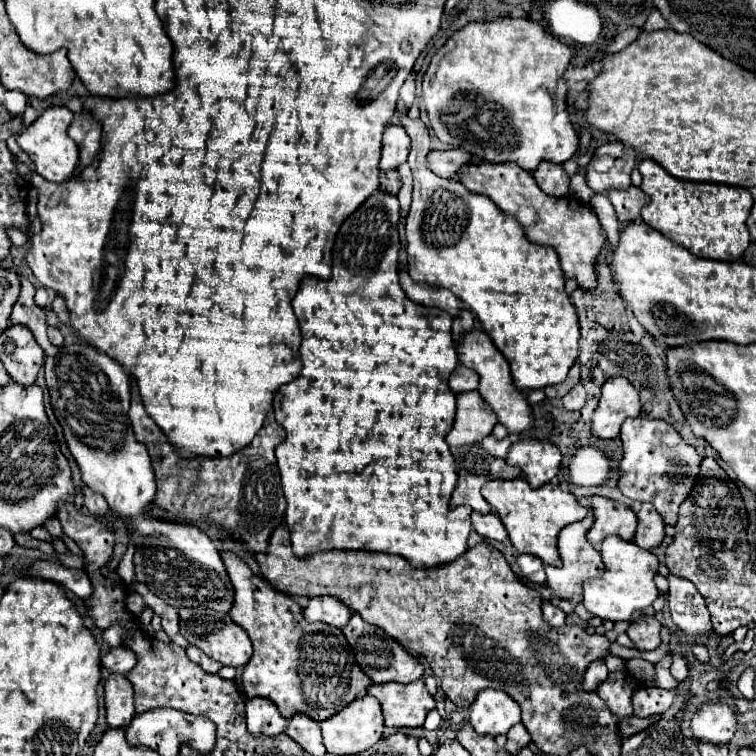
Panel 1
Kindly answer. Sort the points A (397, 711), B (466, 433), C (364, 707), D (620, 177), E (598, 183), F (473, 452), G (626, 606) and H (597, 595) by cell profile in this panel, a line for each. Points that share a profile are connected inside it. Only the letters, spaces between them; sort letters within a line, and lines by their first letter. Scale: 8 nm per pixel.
A
B
C
D E
F
G H

